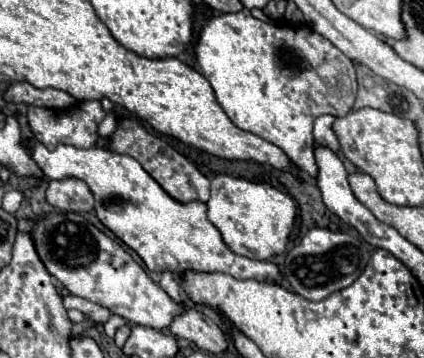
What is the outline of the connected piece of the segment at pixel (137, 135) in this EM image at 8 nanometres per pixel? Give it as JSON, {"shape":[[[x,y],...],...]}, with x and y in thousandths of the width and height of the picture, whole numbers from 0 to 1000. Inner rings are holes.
{"shape":[[[295,332],[276,366],[262,377],[262,422],[309,433],[333,455],[333,466],[417,561],[441,567],[441,561],[488,561],[493,556],[493,500],[427,427],[417,427],[394,394],[375,388],[370,377],[351,372],[342,355],[323,349],[314,332]]]}

